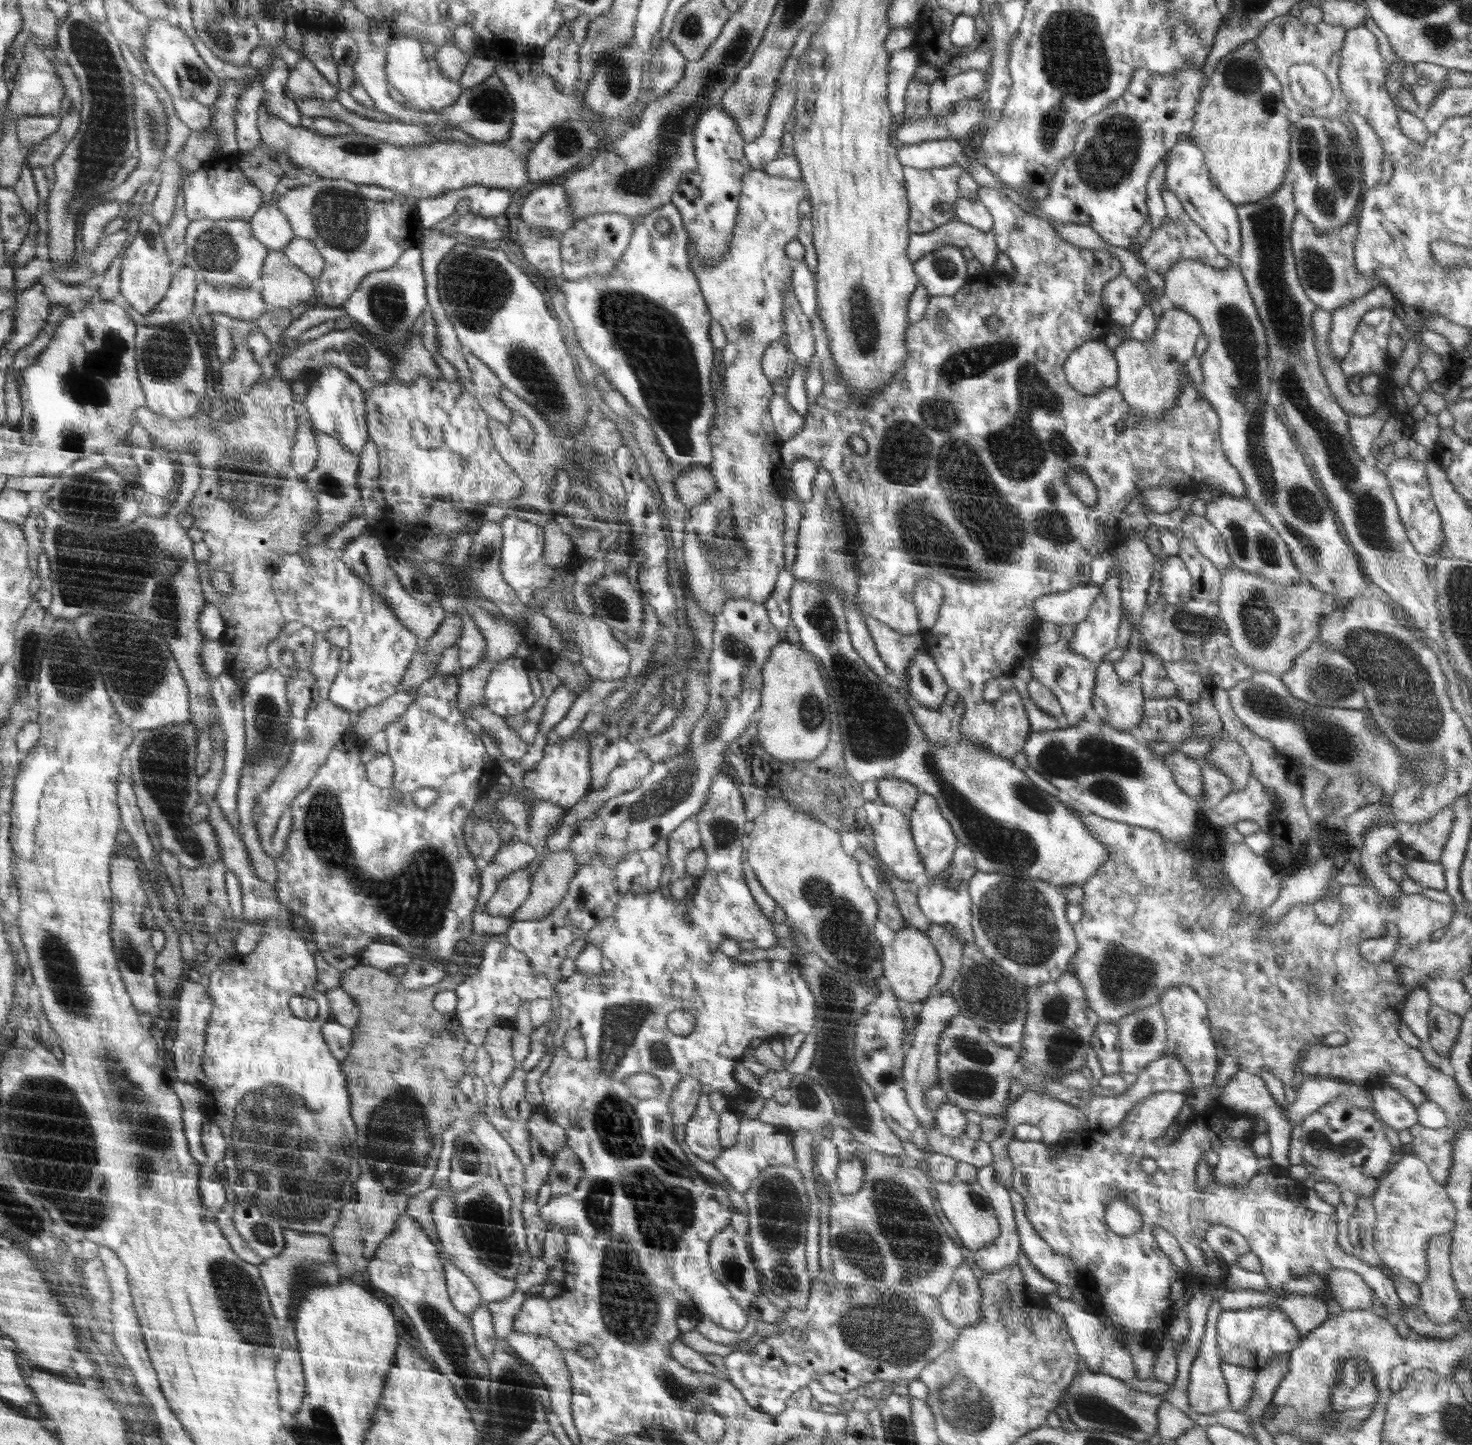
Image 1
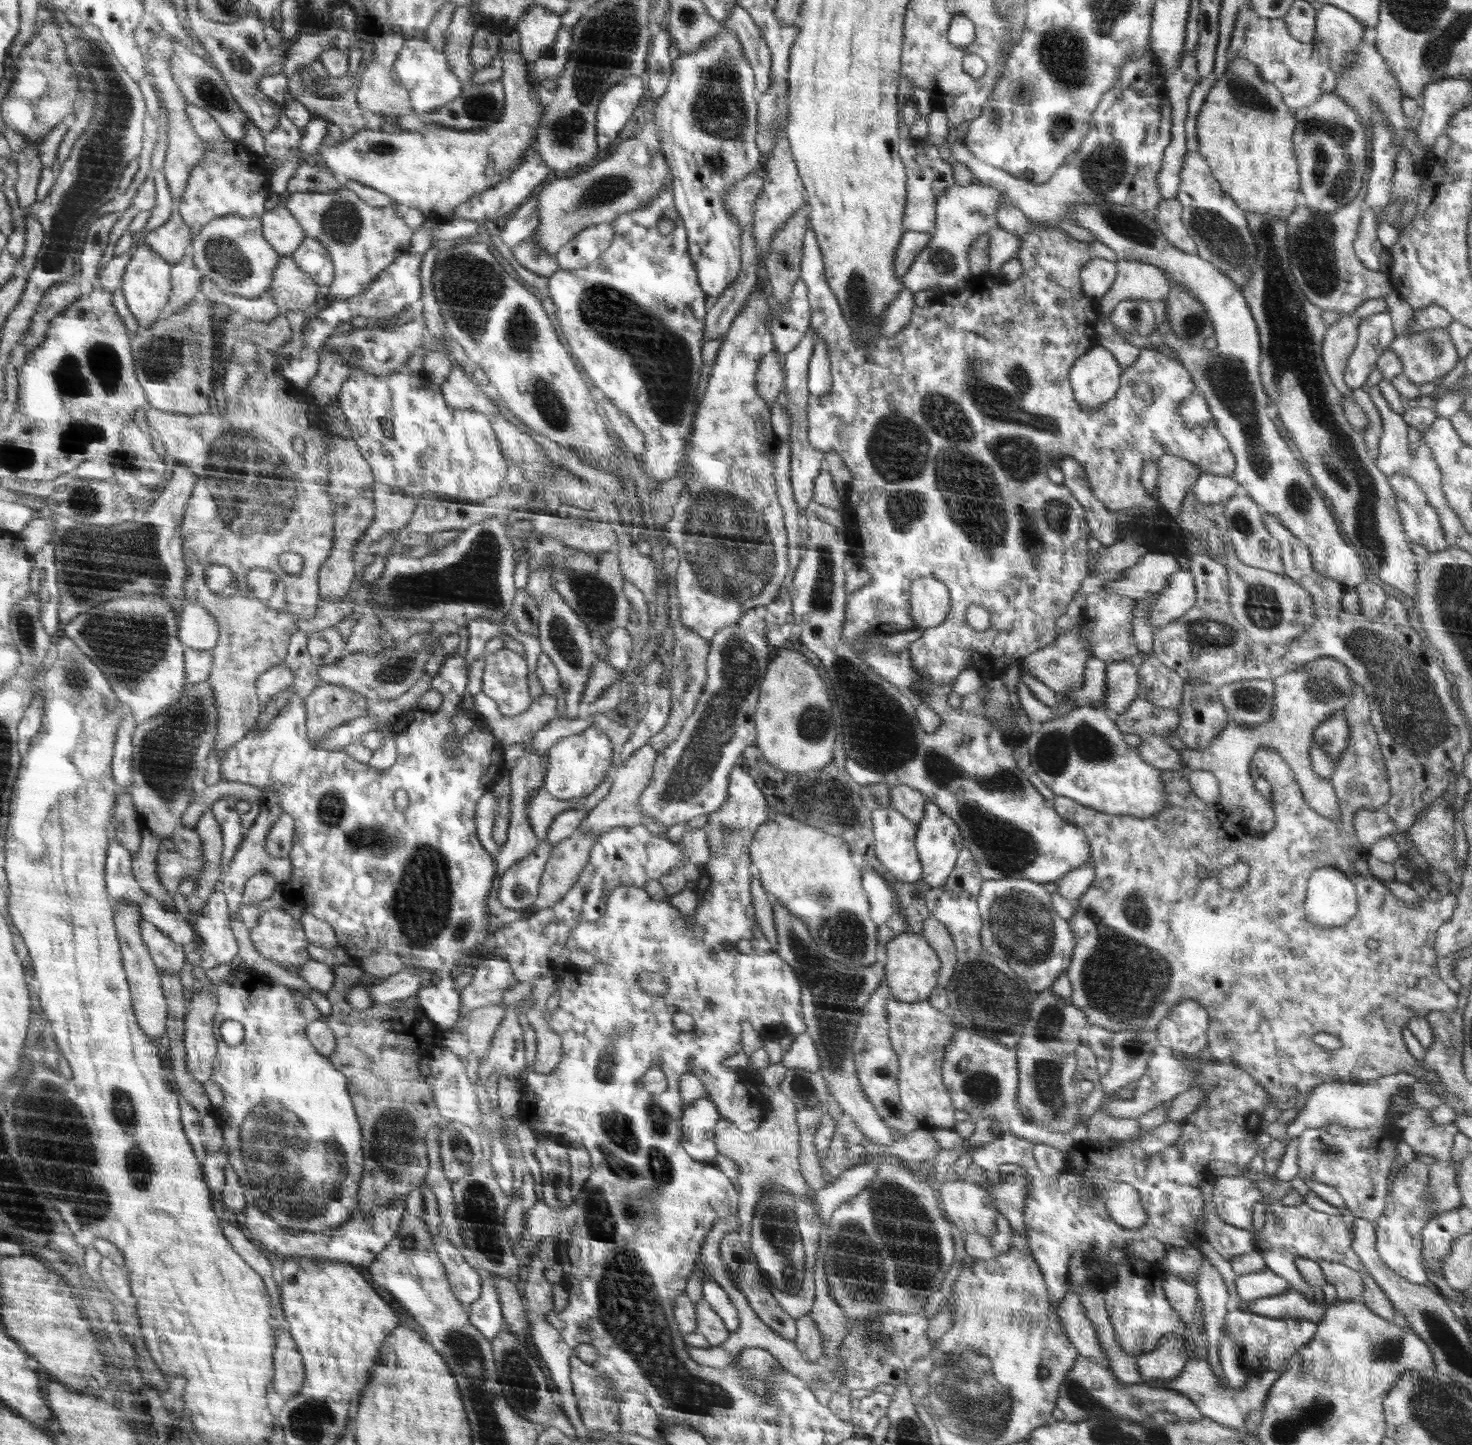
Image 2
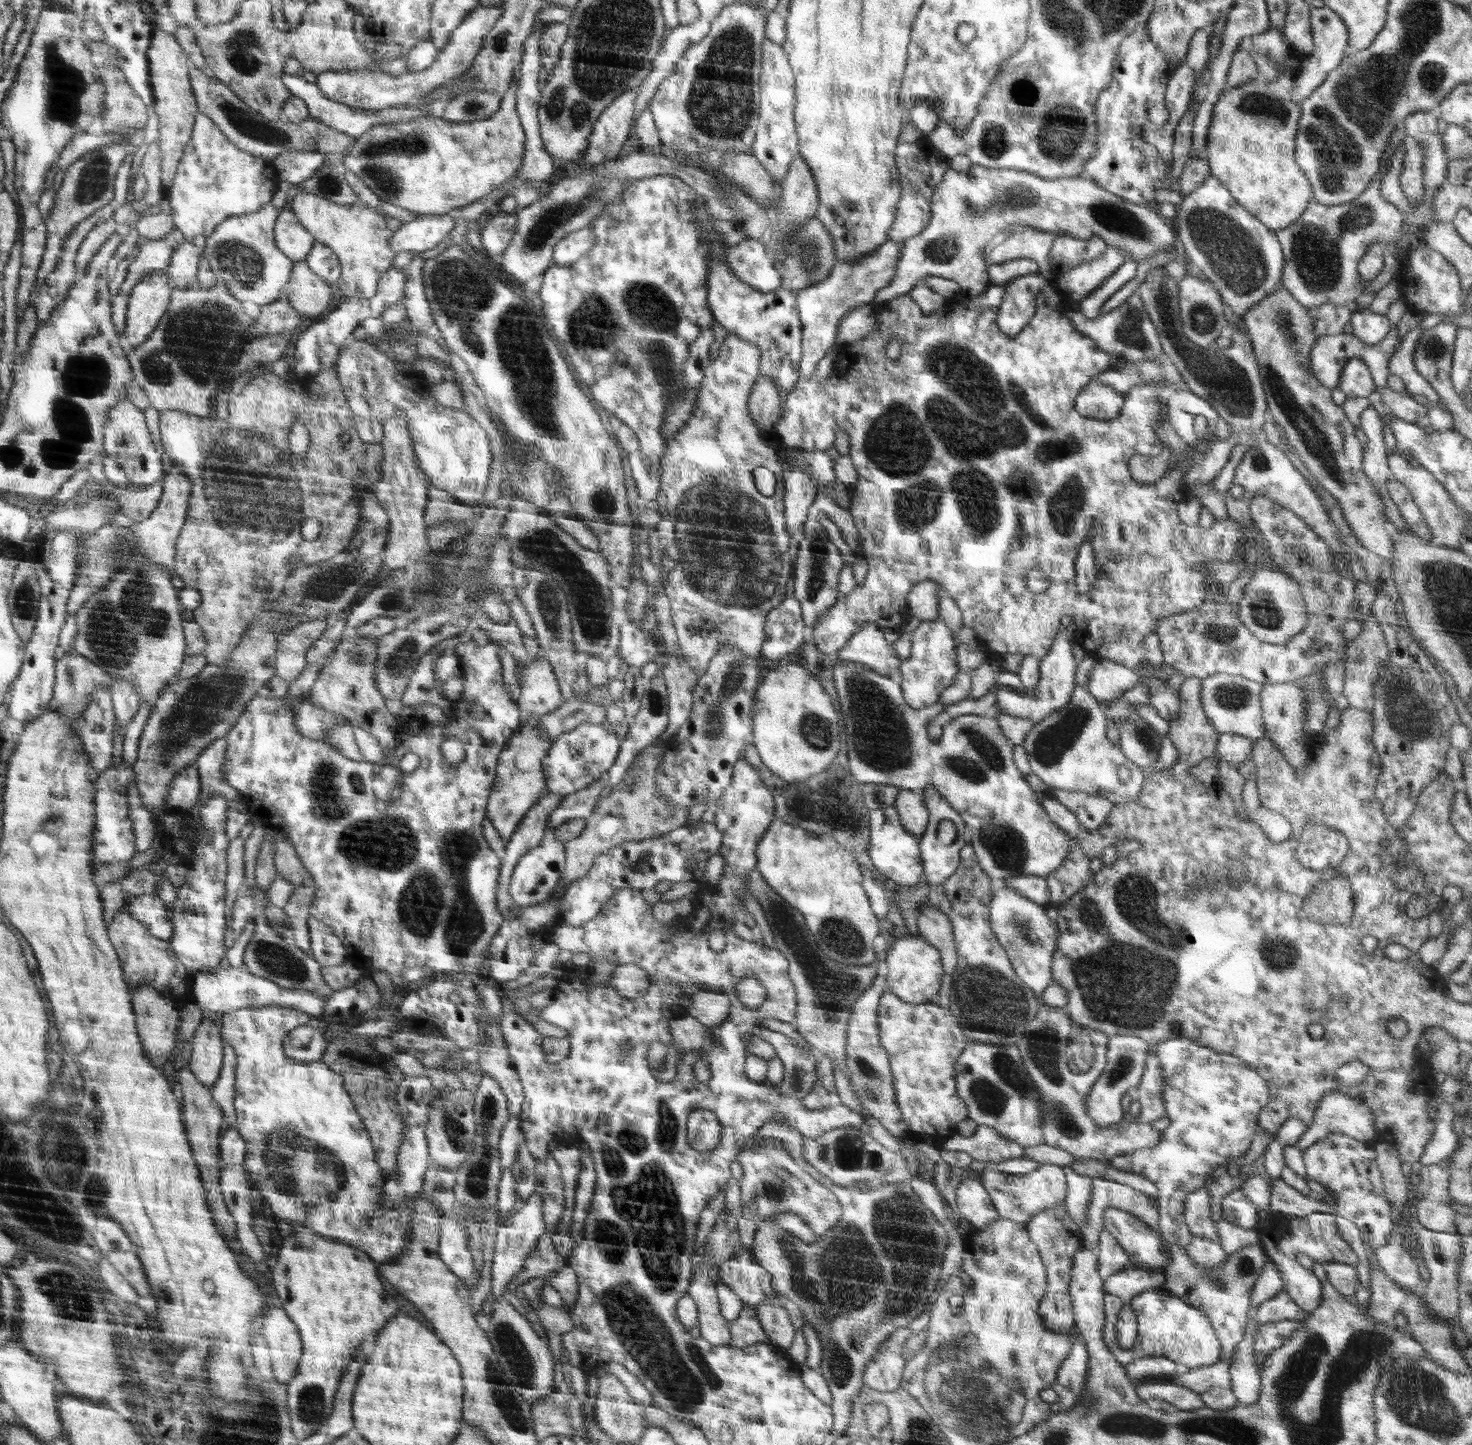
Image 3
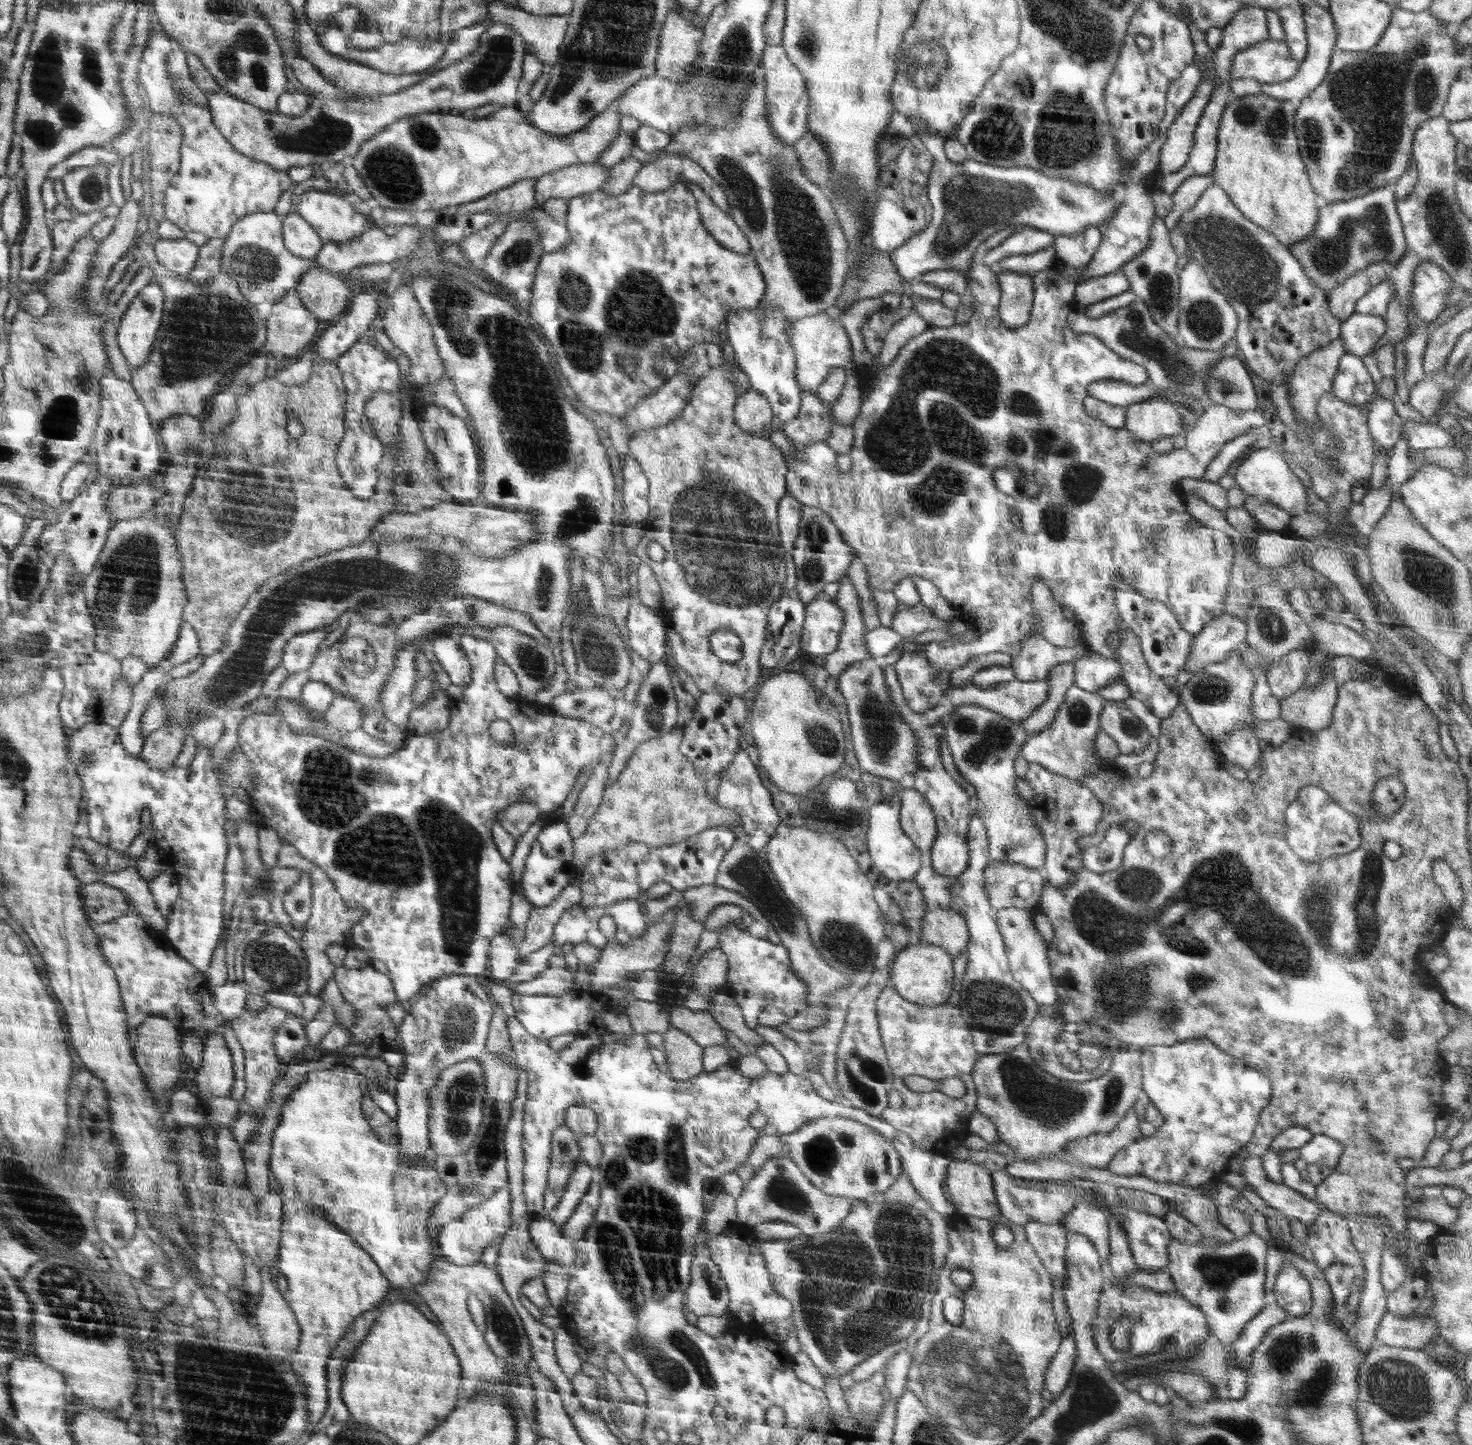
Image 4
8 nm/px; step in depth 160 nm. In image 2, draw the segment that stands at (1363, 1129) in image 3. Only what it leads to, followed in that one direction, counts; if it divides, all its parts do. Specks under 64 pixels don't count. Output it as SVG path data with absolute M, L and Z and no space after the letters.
M1391 1074L1362 1084L1340 1081L1320 1084L1310 1092L1306 1106L1298 1111L1297 1117L1287 1124L1287 1136L1293 1139L1299 1137L1307 1128L1320 1128L1328 1123L1338 1123L1352 1129L1385 1128L1384 1116L1387 1108L1391 1106L1391 1097L1399 1093L1402 1087L1410 1087L1415 1081L1416 1078L1411 1074Z

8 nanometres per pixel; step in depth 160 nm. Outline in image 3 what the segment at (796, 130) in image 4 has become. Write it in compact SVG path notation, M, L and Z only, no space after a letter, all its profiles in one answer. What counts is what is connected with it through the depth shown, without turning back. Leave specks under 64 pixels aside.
M764 39L761 44L762 70L759 78L759 121L751 153L757 161L772 175L777 184L782 184L788 174L790 163L799 154L796 122L794 122L794 104L796 104L796 86L794 74L787 54L780 44Z

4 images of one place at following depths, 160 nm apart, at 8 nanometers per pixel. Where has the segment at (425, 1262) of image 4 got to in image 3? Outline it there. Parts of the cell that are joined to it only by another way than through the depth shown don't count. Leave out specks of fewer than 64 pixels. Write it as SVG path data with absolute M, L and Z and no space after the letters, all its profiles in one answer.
M274 1005L241 1008L240 1010L225 1012L221 1016L222 1027L220 1028L220 1037L222 1038L222 1043L232 1046L234 1053L236 1053L236 1098L233 1102L236 1111L236 1120L234 1127L246 1143L247 1153L243 1162L246 1164L249 1178L252 1180L252 1188L258 1190L262 1194L263 1199L268 1203L268 1206L270 1206L270 1216L283 1227L302 1226L310 1230L315 1230L318 1234L326 1238L352 1245L357 1249L362 1249L376 1263L386 1264L392 1262L409 1243L409 1236L411 1235L409 1226L411 1225L411 1216L414 1212L413 1206L418 1202L418 1198L421 1198L421 1192L415 1194L409 1200L403 1200L395 1208L381 1206L381 1200L385 1195L383 1194L383 1184L386 1182L386 1178L383 1177L380 1164L376 1163L375 1147L372 1146L370 1134L368 1134L352 1099L350 1099L350 1095L344 1089L343 1076L339 1075L320 1060L315 1062L296 1062L296 1060L292 1060L292 1058L288 1058L287 1054L284 1054L284 1038L292 1030L313 1022L313 1019L309 1014L304 1014L304 1011L299 1011L292 1007Z

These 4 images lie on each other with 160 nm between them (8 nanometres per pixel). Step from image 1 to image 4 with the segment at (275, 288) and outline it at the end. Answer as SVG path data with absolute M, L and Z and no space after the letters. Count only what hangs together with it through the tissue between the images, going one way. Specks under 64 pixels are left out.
M308 269L295 286L301 303L320 320L336 320L351 305L358 284L322 269Z

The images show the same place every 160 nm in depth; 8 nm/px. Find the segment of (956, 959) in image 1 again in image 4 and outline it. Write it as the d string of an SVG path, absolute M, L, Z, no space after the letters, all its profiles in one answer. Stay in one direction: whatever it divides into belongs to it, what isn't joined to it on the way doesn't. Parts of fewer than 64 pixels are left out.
M930 908L922 917L924 941L941 946L955 959L968 944L968 927L962 915L954 909Z

